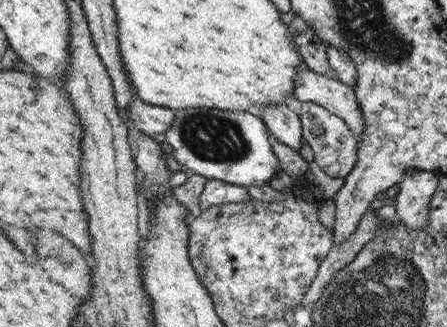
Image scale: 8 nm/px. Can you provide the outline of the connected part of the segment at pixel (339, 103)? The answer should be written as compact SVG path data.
M302 64L296 74L294 96L302 102L316 102L342 118L358 142L364 138L364 113L353 87L343 84L337 78L323 76Z

